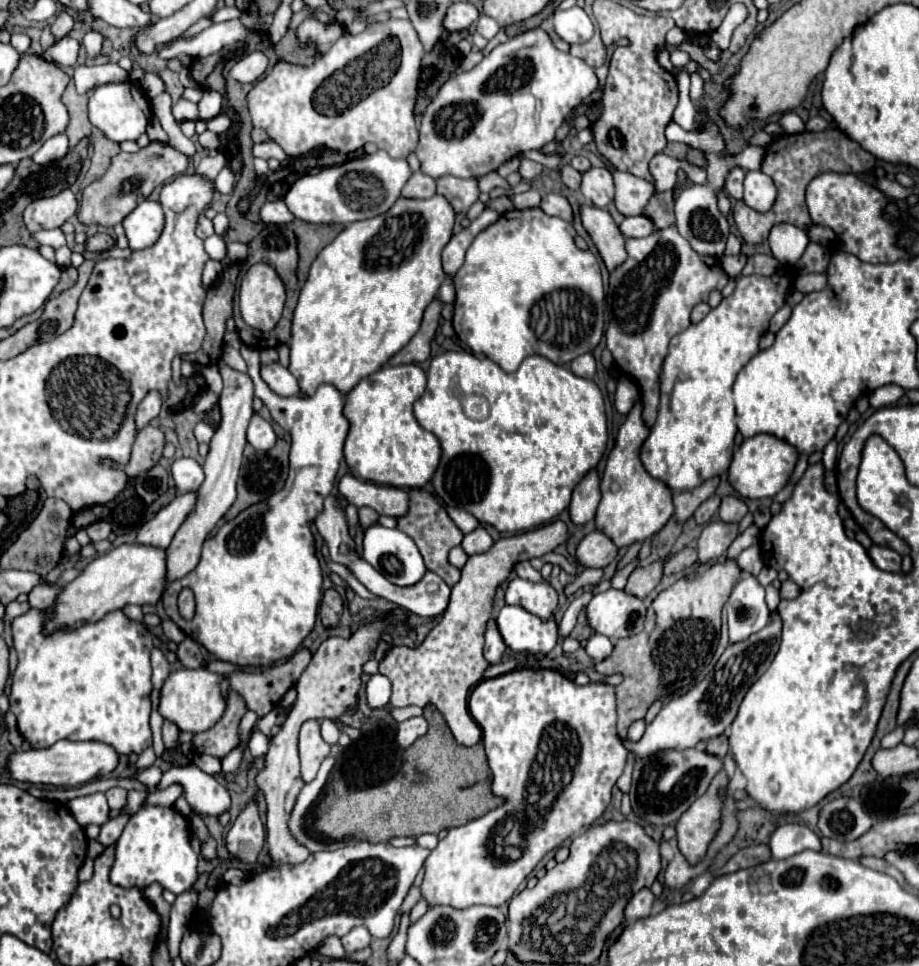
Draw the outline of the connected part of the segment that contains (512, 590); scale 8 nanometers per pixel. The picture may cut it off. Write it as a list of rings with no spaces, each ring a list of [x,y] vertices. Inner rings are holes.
[[[513,577],[509,581],[505,601],[509,605],[519,605],[525,611],[547,621],[553,617],[553,611],[557,609],[557,591],[547,581],[533,583]]]

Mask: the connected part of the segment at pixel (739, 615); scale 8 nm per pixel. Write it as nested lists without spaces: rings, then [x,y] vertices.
[[[747,575],[733,587],[725,607],[727,607],[731,643],[747,639],[749,635],[763,629],[769,621],[765,587],[753,575]]]

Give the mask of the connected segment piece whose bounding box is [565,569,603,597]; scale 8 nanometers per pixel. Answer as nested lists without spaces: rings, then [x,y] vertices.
[[[585,569],[575,581],[571,581],[567,587],[565,587],[565,597],[571,597],[577,589],[583,589],[583,587],[593,587],[601,581],[603,577],[603,571],[601,569]]]

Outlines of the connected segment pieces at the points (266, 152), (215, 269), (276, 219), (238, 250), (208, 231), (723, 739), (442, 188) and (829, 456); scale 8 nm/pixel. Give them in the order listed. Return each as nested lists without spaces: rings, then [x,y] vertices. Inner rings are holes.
[[[265,141],[265,143],[259,143],[259,145],[255,145],[253,147],[253,155],[255,157],[261,157],[261,159],[271,159],[271,157],[275,157],[275,159],[279,159],[279,161],[283,161],[287,155],[283,153],[283,149],[275,143],[275,141]]]
[[[209,259],[209,261],[205,263],[205,267],[203,267],[203,287],[205,287],[205,289],[211,287],[211,285],[217,281],[219,273],[221,273],[221,263]]]
[[[282,198],[275,201],[267,201],[261,207],[261,221],[263,223],[273,223],[273,225],[283,225],[293,221],[295,215],[291,215],[291,211],[287,209],[287,205]]]
[[[231,241],[227,245],[227,251],[231,255],[231,261],[241,261],[247,257],[247,245],[245,243],[239,243],[239,241]]]
[[[201,215],[199,217],[199,225],[197,225],[197,237],[199,239],[207,239],[211,235],[213,235],[213,223],[205,215]]]
[[[719,735],[715,737],[707,747],[705,747],[707,753],[713,753],[713,755],[719,755],[719,757],[725,757],[727,751],[729,751],[729,739],[727,735]]]
[[[451,175],[437,179],[437,193],[445,195],[457,213],[467,211],[479,197],[479,189],[473,179],[459,179]]]
[[[831,441],[825,451],[823,451],[823,465],[827,471],[835,471],[835,461],[837,461],[837,443]]]

